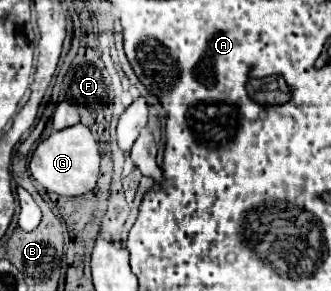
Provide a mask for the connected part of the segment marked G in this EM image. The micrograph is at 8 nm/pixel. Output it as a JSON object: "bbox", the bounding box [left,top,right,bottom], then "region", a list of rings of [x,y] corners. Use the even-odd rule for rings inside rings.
{"bbox":[30,123,100,195],"region":[[[82,123],[66,127],[62,131],[54,131],[48,139],[40,141],[30,157],[30,173],[32,177],[48,191],[54,191],[58,195],[82,195],[90,189],[94,189],[98,179],[98,167],[100,167],[100,151],[98,145],[90,133],[90,129]]]}

